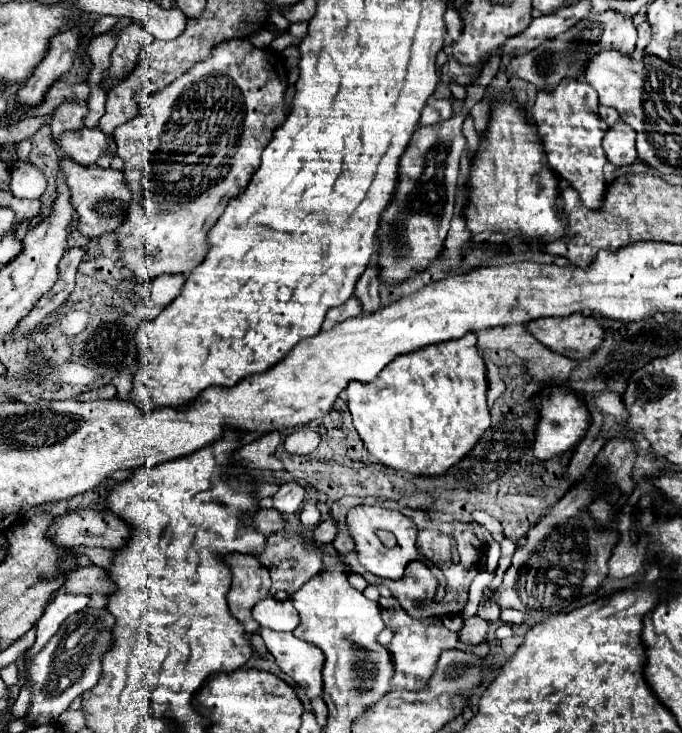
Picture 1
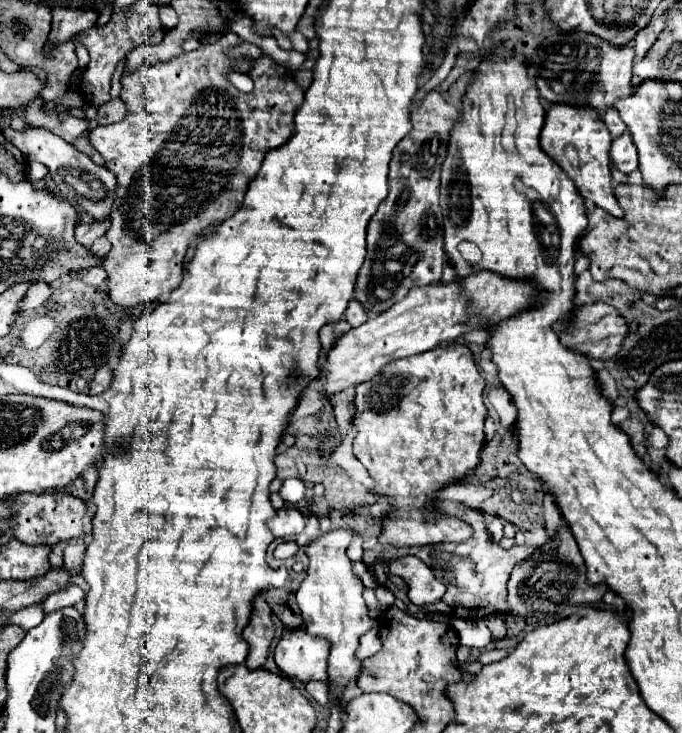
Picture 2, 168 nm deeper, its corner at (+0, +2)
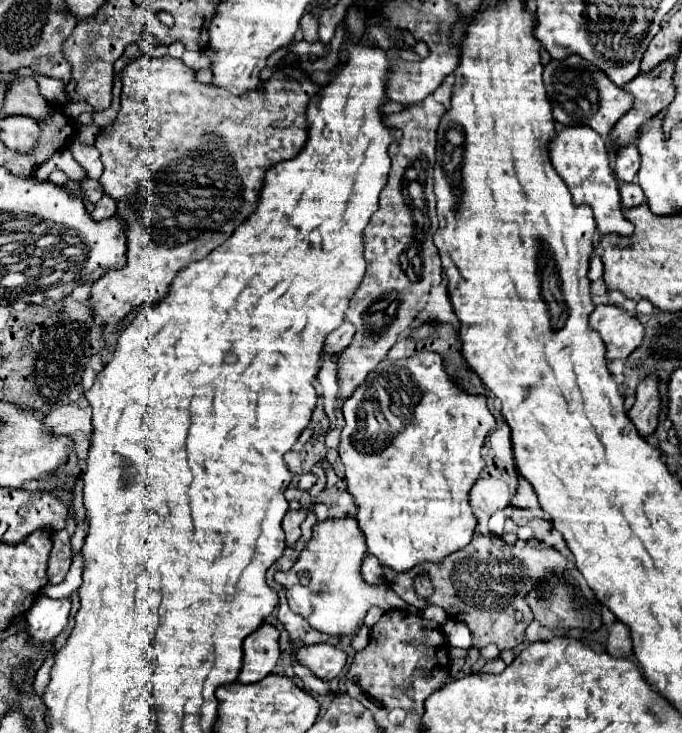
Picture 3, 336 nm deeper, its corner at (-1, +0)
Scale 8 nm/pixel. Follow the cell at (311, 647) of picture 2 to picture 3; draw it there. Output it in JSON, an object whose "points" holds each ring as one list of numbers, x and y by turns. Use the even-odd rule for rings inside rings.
{"points":[[315,644,301,648,293,658,307,666,315,676,319,676,325,682,339,676,345,666,345,652,331,644]]}

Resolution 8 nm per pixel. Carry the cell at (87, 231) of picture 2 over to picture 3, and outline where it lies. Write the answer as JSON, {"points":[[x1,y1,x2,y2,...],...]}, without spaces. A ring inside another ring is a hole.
{"points":[[105,194,105,196,95,204,95,210,91,212,91,216,93,216,95,220,105,220,105,218,113,216,115,210,117,210,117,202,115,202,111,196]]}

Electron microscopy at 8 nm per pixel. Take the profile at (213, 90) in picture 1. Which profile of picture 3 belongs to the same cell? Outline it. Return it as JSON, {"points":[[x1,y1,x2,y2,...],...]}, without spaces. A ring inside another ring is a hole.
{"points":[[137,58,133,60,125,70,123,70,123,94,121,94,121,110,115,118,115,122,111,126,101,128,101,132,97,134,97,142,95,148,101,152,101,162,105,166,103,176,99,178,105,194,113,196,117,200,117,216,121,220,127,222,129,230,127,230,127,266,123,270,115,270,115,272,107,272,103,274,93,286,91,286,91,312,97,314,105,324,117,324,121,318,125,318,131,310,143,306,143,304,153,304,157,300,161,300,165,296,165,292,169,290,173,278,177,276,179,270,187,268,189,264,203,260,211,250,215,250,217,246,221,246,239,224,243,224,255,210,257,210,257,198,261,194,263,182,265,182,265,172,275,166,277,162,283,160,291,160,293,156,297,156,301,152,301,148,307,142,307,104,313,96,313,92,317,94,321,90,321,86,317,86,315,82,311,82,309,76,303,74,303,70,289,66,289,74,275,74,271,80,265,82,263,92,249,92,249,96,229,96,229,92,225,92,223,88,213,88,209,84,199,84,195,80,195,72,191,68,187,68,181,60,175,58,161,58,161,60,149,60,149,58]]}

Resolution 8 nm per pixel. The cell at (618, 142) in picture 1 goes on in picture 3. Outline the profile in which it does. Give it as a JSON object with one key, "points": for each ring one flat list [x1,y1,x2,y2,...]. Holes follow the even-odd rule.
{"points":[[635,144,629,148,621,148,621,152,615,158,615,178,619,182,635,182,639,172,639,150]]}

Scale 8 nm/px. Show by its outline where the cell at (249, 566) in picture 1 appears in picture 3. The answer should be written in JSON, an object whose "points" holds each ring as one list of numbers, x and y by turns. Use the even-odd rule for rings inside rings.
{"points":[[263,624,243,642,243,668,237,676,239,684,253,684,263,680,279,660,279,632,271,624]]}

